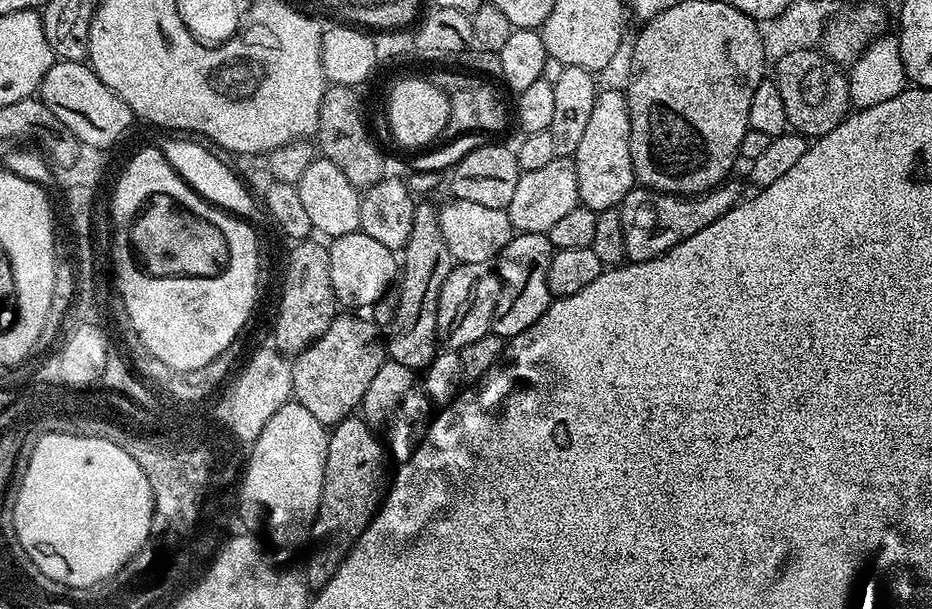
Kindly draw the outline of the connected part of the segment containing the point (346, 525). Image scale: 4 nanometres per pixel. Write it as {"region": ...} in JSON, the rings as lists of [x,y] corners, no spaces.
{"region":[[[359,415],[347,416],[345,420],[339,420],[328,433],[328,449],[326,450],[326,470],[322,482],[322,498],[318,502],[318,514],[312,523],[310,533],[310,545],[308,561],[302,564],[304,578],[308,582],[309,589],[319,590],[334,578],[338,566],[346,558],[346,554],[358,542],[360,535],[366,530],[366,526],[376,517],[380,509],[380,503],[384,501],[384,495],[388,493],[390,483],[390,468],[388,472],[389,453],[385,449],[383,440],[376,435],[367,421]]]}

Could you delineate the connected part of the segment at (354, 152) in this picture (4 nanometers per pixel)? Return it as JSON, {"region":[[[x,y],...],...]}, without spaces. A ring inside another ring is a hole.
{"region":[[[329,83],[322,94],[322,106],[318,110],[318,126],[316,127],[315,143],[323,159],[334,162],[346,178],[357,190],[374,186],[386,175],[384,156],[378,145],[372,141],[368,133],[368,124],[364,121],[364,112],[360,109],[360,96],[350,84]]]}

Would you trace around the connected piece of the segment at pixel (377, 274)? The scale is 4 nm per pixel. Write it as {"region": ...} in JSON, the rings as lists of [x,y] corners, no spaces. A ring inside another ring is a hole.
{"region":[[[362,231],[342,234],[331,241],[330,282],[334,282],[334,294],[341,305],[348,310],[368,310],[379,302],[393,287],[398,276],[398,256],[395,251],[382,242],[370,238]]]}

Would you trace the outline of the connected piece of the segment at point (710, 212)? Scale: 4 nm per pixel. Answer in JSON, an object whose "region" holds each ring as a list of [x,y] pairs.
{"region":[[[729,178],[709,192],[695,196],[674,196],[671,192],[655,192],[653,188],[633,186],[621,202],[622,234],[626,234],[626,257],[629,261],[653,260],[668,252],[678,242],[706,230],[710,222],[718,222],[722,214],[735,208],[742,199],[740,184]]]}

